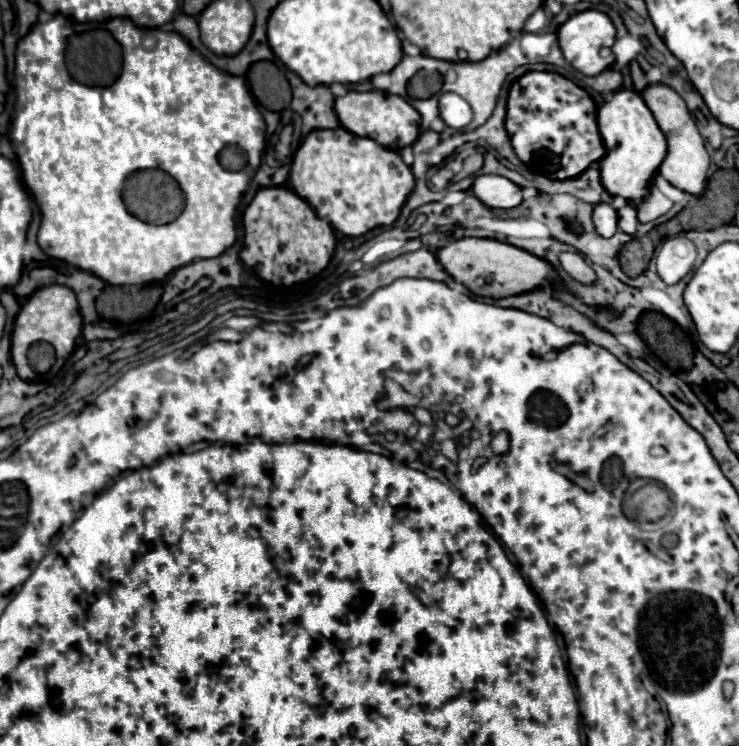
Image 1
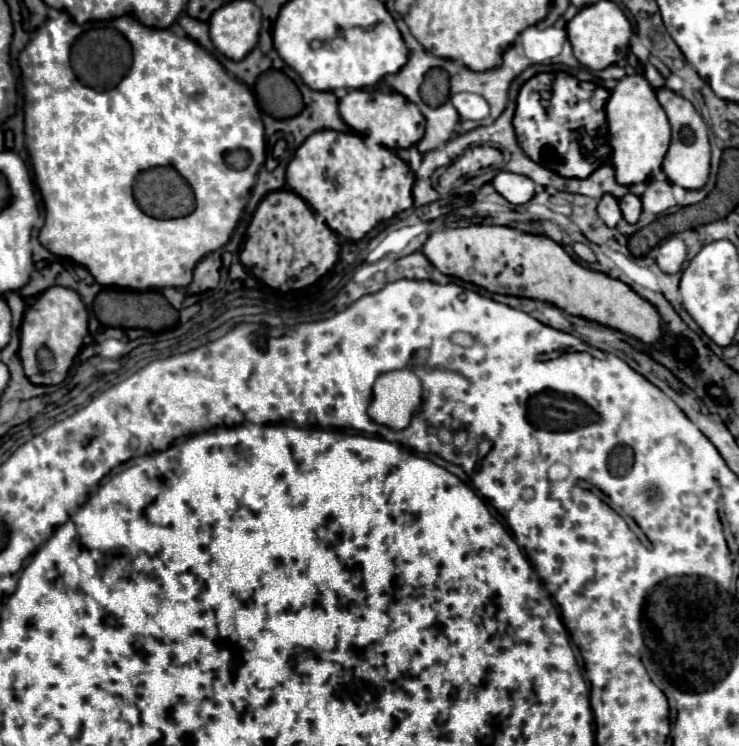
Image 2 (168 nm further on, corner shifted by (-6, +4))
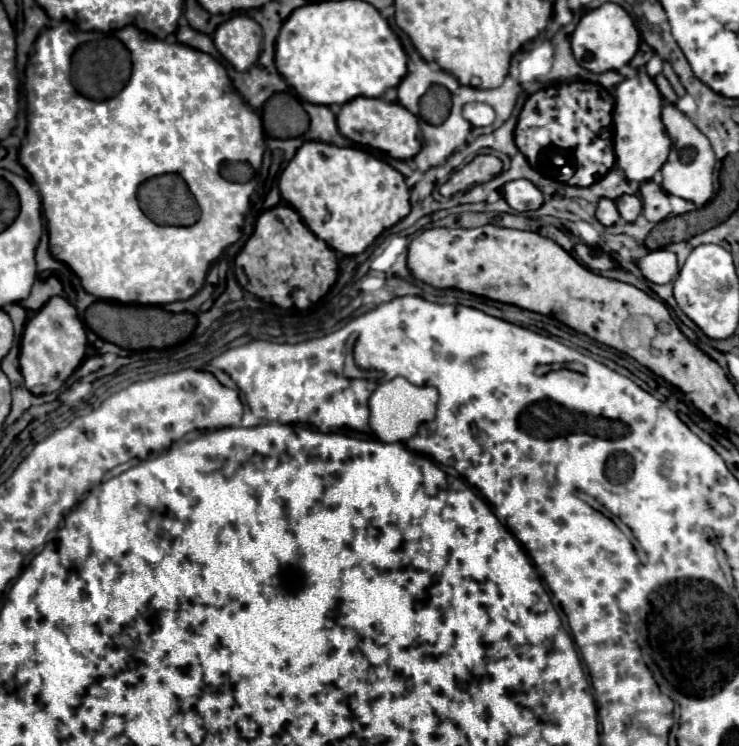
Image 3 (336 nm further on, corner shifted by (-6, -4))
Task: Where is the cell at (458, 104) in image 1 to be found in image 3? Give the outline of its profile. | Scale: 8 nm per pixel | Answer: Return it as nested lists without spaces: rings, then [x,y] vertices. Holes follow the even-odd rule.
[[[472,102],[462,108],[462,116],[472,124],[472,126],[490,126],[494,122],[494,110],[488,104]]]

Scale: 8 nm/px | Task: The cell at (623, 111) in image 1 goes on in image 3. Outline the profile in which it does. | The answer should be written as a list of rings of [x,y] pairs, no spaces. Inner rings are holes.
[[[638,70],[634,78],[626,78],[614,90],[616,106],[614,106],[614,150],[616,150],[616,164],[624,172],[628,180],[634,182],[648,182],[652,176],[662,168],[670,152],[670,138],[666,128],[660,120],[662,110],[662,96],[654,84],[654,80],[644,72]]]

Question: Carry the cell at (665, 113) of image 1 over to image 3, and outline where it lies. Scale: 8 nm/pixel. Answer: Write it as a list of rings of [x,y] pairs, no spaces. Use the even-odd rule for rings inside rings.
[[[666,102],[662,108],[662,122],[666,126],[668,136],[672,138],[672,150],[662,166],[662,188],[668,194],[680,196],[684,200],[694,202],[696,206],[704,206],[713,197],[713,176],[714,176],[714,152],[710,148],[708,138],[694,126],[694,122],[680,112],[674,104]]]

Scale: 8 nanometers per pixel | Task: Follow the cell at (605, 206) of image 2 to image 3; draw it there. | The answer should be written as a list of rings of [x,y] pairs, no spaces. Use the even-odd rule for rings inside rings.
[[[602,198],[598,202],[598,208],[596,208],[596,218],[604,226],[614,226],[620,220],[620,212],[618,212],[618,208],[616,208],[616,204],[612,200]]]

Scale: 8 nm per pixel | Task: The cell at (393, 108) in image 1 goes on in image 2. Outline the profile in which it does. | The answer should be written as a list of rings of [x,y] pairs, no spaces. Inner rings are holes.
[[[350,90],[340,100],[340,116],[360,136],[372,138],[390,150],[410,148],[424,136],[424,116],[420,114],[420,110],[410,100],[406,100],[398,92],[384,94],[384,92]]]

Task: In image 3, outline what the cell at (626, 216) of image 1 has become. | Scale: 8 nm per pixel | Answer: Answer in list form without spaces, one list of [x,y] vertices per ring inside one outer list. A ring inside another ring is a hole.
[[[628,194],[620,196],[620,198],[616,200],[616,206],[618,206],[620,216],[622,216],[626,222],[636,222],[636,218],[638,218],[640,212],[642,212],[642,200],[640,200],[636,194],[634,194],[634,196],[628,196]]]

